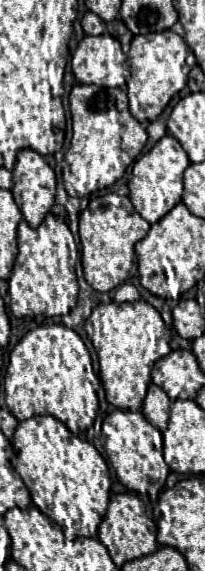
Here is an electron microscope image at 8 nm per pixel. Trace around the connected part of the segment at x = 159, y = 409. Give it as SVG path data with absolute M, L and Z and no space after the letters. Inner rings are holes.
M156 384L148 386L148 394L144 398L142 404L142 414L144 418L156 426L158 430L164 432L164 428L168 426L168 416L170 416L170 398L166 396L166 392L162 388L158 388Z

